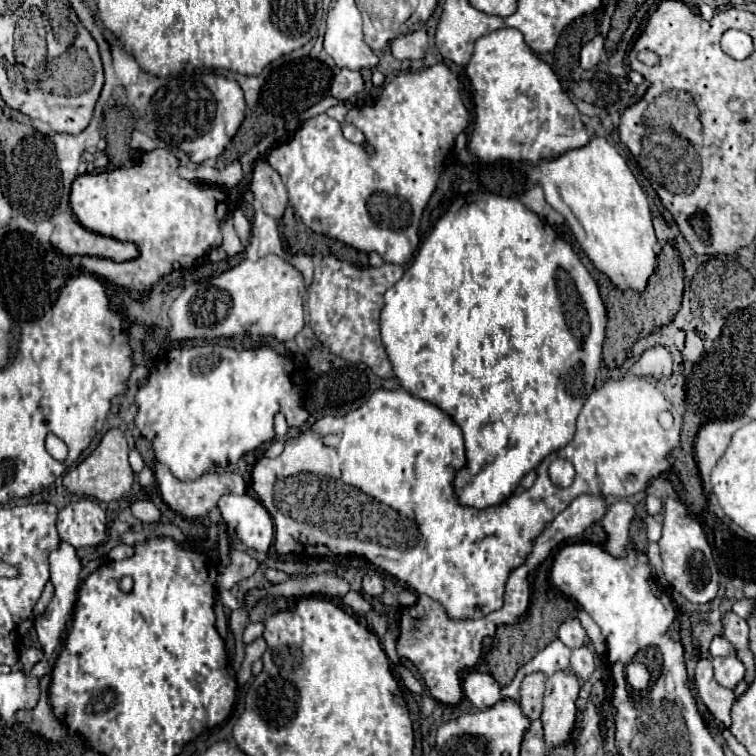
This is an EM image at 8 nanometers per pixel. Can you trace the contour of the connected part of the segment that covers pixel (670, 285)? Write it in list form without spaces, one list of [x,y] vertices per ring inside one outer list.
[[[666,243],[658,257],[658,269],[656,269],[654,277],[650,277],[650,285],[646,287],[646,291],[632,293],[632,291],[618,291],[614,285],[610,285],[608,277],[604,273],[600,273],[582,251],[580,251],[580,259],[582,259],[584,267],[590,271],[590,275],[596,279],[602,301],[606,305],[606,313],[608,313],[606,339],[604,339],[604,363],[610,369],[622,367],[622,363],[626,361],[626,357],[632,351],[632,345],[636,343],[638,337],[646,337],[646,333],[654,333],[656,329],[668,325],[674,319],[674,315],[678,313],[680,303],[682,303],[682,291],[684,291],[682,261],[678,257],[674,243]]]

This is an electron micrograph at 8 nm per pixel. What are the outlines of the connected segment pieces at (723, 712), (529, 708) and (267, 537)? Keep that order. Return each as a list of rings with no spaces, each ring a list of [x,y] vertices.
[[[700,659],[696,663],[694,677],[696,677],[696,687],[698,687],[698,697],[702,699],[702,703],[708,707],[708,711],[716,719],[720,719],[726,727],[730,727],[732,725],[730,711],[736,701],[734,691],[718,685],[714,681],[714,671],[712,671],[712,665],[708,659]]]
[[[532,673],[526,675],[520,687],[520,709],[522,713],[534,721],[542,713],[542,697],[544,697],[544,683],[546,675],[544,673]]]
[[[224,495],[218,509],[226,525],[232,525],[238,539],[252,551],[266,553],[272,545],[274,523],[264,505],[250,495]]]

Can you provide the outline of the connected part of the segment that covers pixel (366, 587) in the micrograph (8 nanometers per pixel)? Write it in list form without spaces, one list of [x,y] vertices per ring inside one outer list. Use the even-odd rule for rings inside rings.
[[[366,573],[362,577],[362,591],[370,597],[376,597],[380,593],[384,593],[384,581],[378,573]]]

